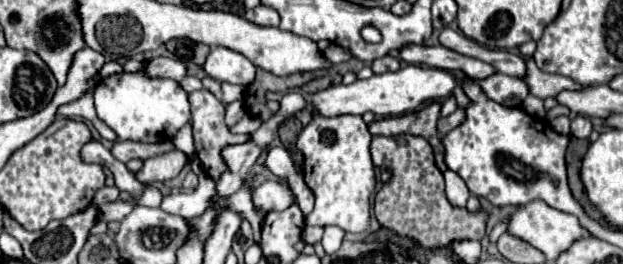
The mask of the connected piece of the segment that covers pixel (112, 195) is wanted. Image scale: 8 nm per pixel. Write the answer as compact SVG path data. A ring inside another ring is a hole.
M102 187L100 191L96 191L94 195L94 203L96 205L102 205L102 203L110 203L110 201L116 201L118 199L118 187Z

